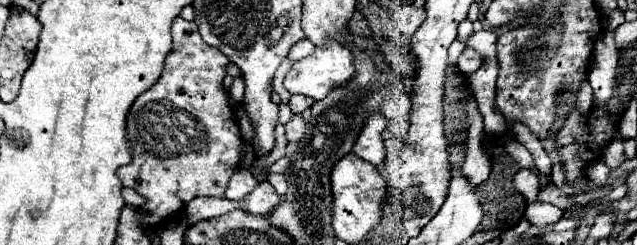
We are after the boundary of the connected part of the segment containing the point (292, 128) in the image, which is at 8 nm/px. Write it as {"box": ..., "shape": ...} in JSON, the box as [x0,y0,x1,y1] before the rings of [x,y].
{"box":[286,114,306,142],"shape":[[[292,114],[290,122],[286,124],[286,138],[288,142],[300,142],[304,132],[306,132],[306,120],[302,118],[302,114]]]}

